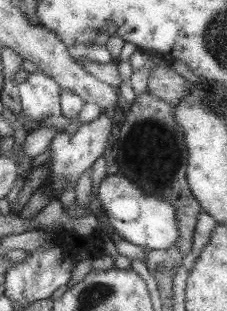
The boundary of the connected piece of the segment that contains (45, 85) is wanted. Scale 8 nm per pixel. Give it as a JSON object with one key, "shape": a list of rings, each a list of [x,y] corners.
{"shape":[[[38,71],[34,73],[28,73],[28,77],[24,83],[17,84],[17,91],[19,93],[20,111],[16,118],[19,122],[19,116],[28,121],[38,121],[47,124],[51,128],[55,128],[55,131],[62,131],[64,125],[68,122],[78,122],[79,119],[67,119],[63,117],[60,111],[59,105],[59,89],[60,87],[55,84],[46,74]]]}

